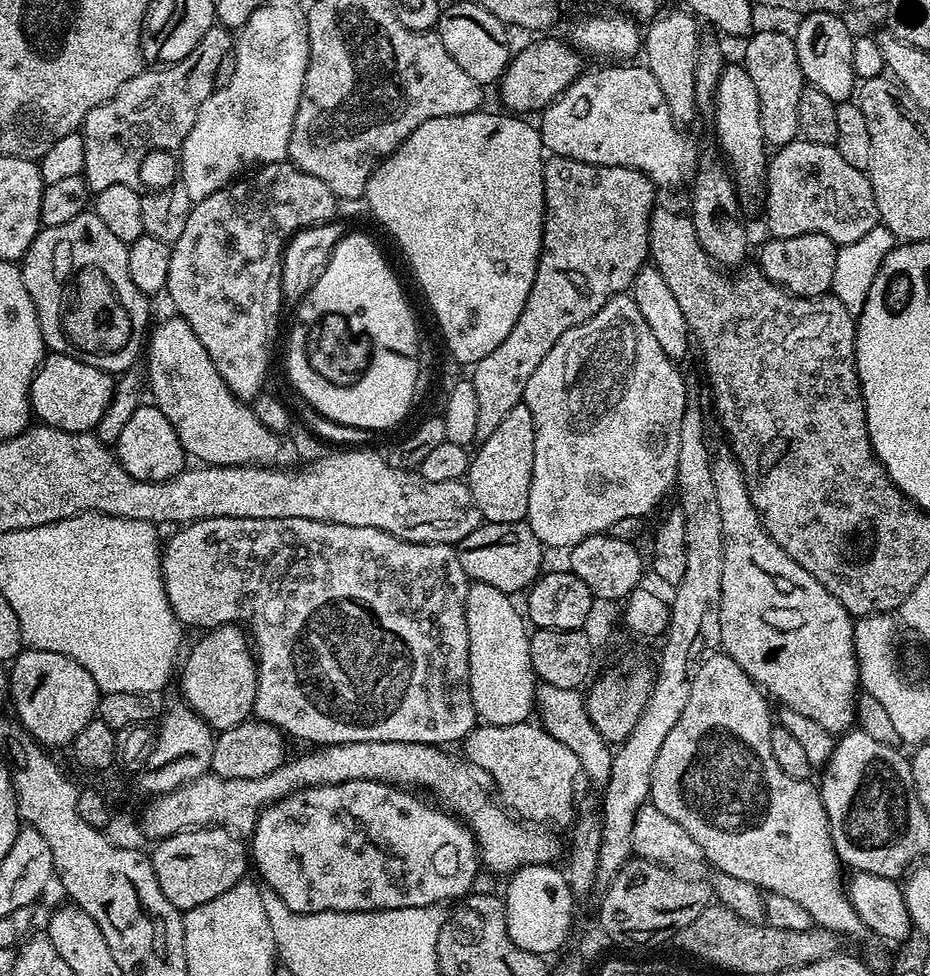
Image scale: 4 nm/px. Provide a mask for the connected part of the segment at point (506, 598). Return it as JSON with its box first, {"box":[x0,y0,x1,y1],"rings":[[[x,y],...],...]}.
{"box":[466,583,538,726],"rings":[[[478,583],[469,587],[466,598],[470,694],[477,717],[494,726],[525,723],[536,702],[538,681],[530,662],[530,628],[512,600],[509,593]]]}

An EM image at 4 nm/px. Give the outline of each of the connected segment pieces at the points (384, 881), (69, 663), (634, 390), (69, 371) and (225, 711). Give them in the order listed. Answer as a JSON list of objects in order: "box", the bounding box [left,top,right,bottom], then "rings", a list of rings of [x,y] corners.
[{"box":[250,780,482,914],"rings":[[[351,780],[341,784],[323,784],[317,788],[303,788],[301,792],[292,792],[286,798],[275,800],[260,813],[255,832],[250,836],[250,860],[260,871],[260,876],[272,887],[272,896],[282,898],[290,910],[302,914],[315,912],[377,912],[378,910],[398,910],[399,908],[421,908],[431,904],[443,905],[444,900],[459,901],[473,891],[476,873],[482,865],[476,850],[476,840],[468,829],[451,812],[419,800],[415,791],[394,784],[381,784],[379,780]]]},{"box":[10,647,101,749],"rings":[[[25,647],[16,655],[16,659],[10,664],[10,705],[15,719],[20,721],[20,726],[25,728],[28,735],[37,744],[45,749],[67,749],[72,739],[81,732],[82,726],[86,726],[91,720],[97,719],[96,708],[100,705],[101,691],[94,678],[90,678],[90,670],[78,666],[74,658],[66,654],[58,654],[54,650],[38,650]]]},{"box":[522,294,690,550],"rings":[[[628,294],[611,296],[606,306],[598,310],[598,314],[566,330],[566,334],[562,334],[562,338],[554,342],[550,354],[546,354],[542,362],[538,362],[538,370],[534,370],[534,374],[530,374],[530,382],[526,382],[522,401],[534,418],[534,470],[530,482],[530,506],[526,523],[530,526],[530,530],[534,530],[534,534],[540,539],[545,549],[570,550],[578,542],[582,542],[582,538],[599,536],[615,529],[612,527],[622,523],[623,520],[632,520],[635,516],[646,515],[659,502],[660,496],[666,495],[667,492],[669,495],[673,491],[678,474],[678,444],[682,418],[685,408],[690,403],[688,392],[684,389],[684,376],[676,368],[679,367],[668,359],[666,350],[658,346],[650,326],[646,326],[646,318],[642,318],[638,306]]]},{"box":[28,352,113,432],"rings":[[[52,352],[45,355],[36,377],[32,379],[28,401],[32,403],[35,419],[40,419],[37,421],[41,425],[67,432],[92,432],[98,426],[98,418],[106,414],[106,406],[110,406],[113,387],[113,373],[102,370],[98,366],[90,366],[78,358],[70,358],[61,352]]]},{"box":[180,624,256,730],"rings":[[[224,624],[221,628],[210,628],[192,649],[187,649],[182,660],[180,688],[184,691],[183,699],[189,708],[193,708],[214,730],[233,728],[244,723],[253,715],[252,707],[256,697],[256,657],[250,637],[243,627]]]}]

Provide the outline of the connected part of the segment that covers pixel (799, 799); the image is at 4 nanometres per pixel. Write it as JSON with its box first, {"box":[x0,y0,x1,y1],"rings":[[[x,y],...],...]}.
{"box":[650,654,866,938],"rings":[[[709,654],[705,656],[704,661],[700,663],[698,674],[694,674],[694,686],[690,686],[690,698],[686,701],[686,710],[682,710],[682,718],[674,722],[674,730],[666,734],[666,742],[662,742],[662,750],[658,750],[658,758],[654,762],[654,774],[652,775],[652,790],[650,793],[650,803],[655,808],[662,810],[666,818],[674,818],[694,842],[698,842],[700,849],[704,851],[704,859],[710,865],[716,867],[717,873],[725,872],[742,882],[750,882],[755,888],[763,890],[765,893],[773,892],[782,894],[785,898],[794,898],[794,902],[799,902],[810,914],[813,925],[824,928],[826,931],[834,932],[840,938],[845,936],[865,935],[866,929],[864,923],[860,921],[859,914],[856,913],[856,907],[848,899],[846,891],[845,877],[840,877],[840,868],[842,861],[834,850],[834,842],[830,838],[828,829],[828,819],[826,810],[822,806],[819,787],[811,779],[799,780],[790,778],[790,774],[785,774],[782,766],[778,766],[774,759],[774,753],[770,747],[770,734],[774,727],[774,712],[768,709],[769,701],[765,693],[755,684],[734,662],[734,658],[723,654]]]}

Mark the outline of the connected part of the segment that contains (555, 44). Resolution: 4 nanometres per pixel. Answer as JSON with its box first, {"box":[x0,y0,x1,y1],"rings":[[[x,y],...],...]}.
{"box":[498,38,581,114],"rings":[[[536,38],[533,44],[525,46],[521,52],[517,51],[512,59],[508,62],[508,68],[504,75],[498,81],[498,89],[500,88],[500,100],[505,104],[507,111],[512,114],[528,114],[524,112],[543,113],[544,109],[557,100],[563,92],[575,82],[577,76],[581,75],[580,68],[581,53],[573,48],[571,43],[560,40],[544,40],[548,38]]]}

